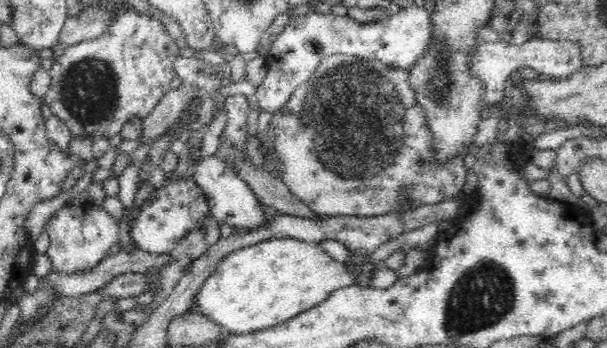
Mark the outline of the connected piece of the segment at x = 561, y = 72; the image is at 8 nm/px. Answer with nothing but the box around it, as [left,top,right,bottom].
[470,37,585,106]

